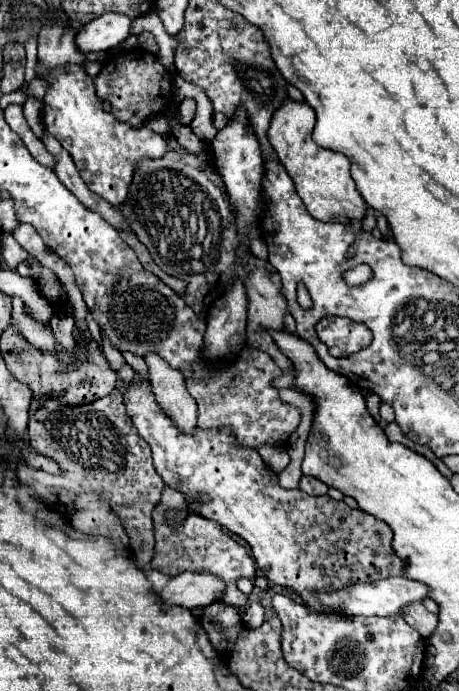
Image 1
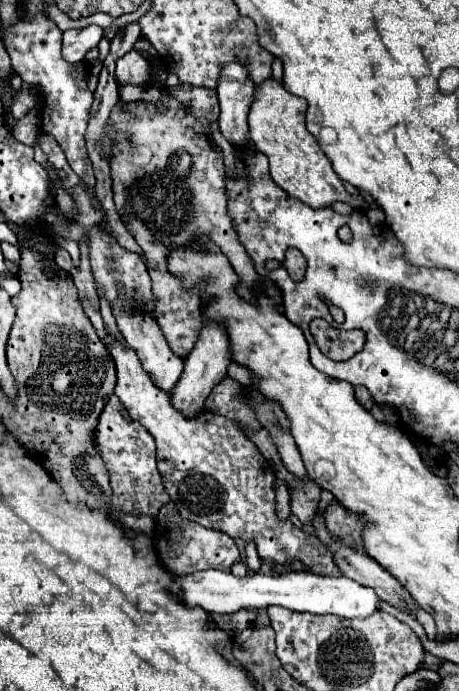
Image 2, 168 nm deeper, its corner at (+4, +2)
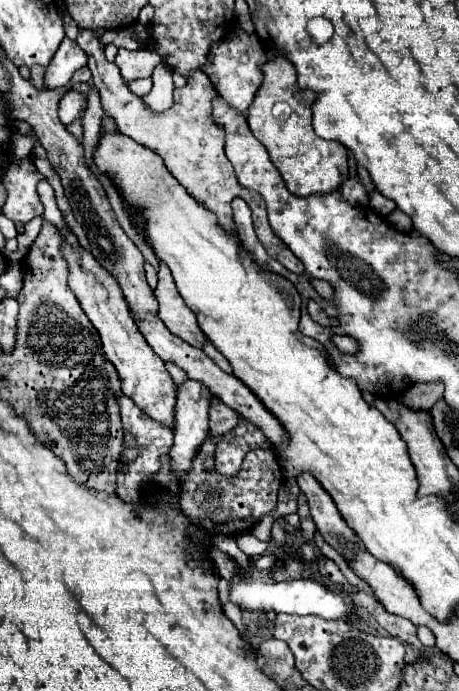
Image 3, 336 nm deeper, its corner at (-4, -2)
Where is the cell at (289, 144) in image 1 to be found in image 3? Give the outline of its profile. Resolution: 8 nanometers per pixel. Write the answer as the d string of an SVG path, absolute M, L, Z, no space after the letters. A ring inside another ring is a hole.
M282 56L274 58L274 60L268 60L264 64L262 72L264 72L262 86L256 92L256 98L248 108L248 126L250 126L252 134L256 136L256 140L260 140L264 144L264 148L268 150L272 164L278 168L278 172L282 174L284 182L286 182L286 188L296 196L330 194L334 190L340 190L340 186L348 178L348 152L340 142L322 140L314 134L314 130L312 130L312 100L316 96L308 90L304 90L300 94L294 94L294 90L296 90L296 70L294 70L292 62L282 58Z

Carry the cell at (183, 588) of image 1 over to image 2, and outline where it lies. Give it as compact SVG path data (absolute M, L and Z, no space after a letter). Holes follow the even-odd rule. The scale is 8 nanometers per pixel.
M204 570L188 576L178 576L176 582L184 588L184 602L188 606L200 606L206 612L216 614L232 614L246 608L268 608L268 606L284 606L294 612L310 612L310 614L334 614L340 618L368 618L374 610L378 610L380 598L372 588L360 586L358 582L344 576L316 576L312 572L284 572L278 576L266 574L250 574L238 578L234 574L226 574L220 570Z

